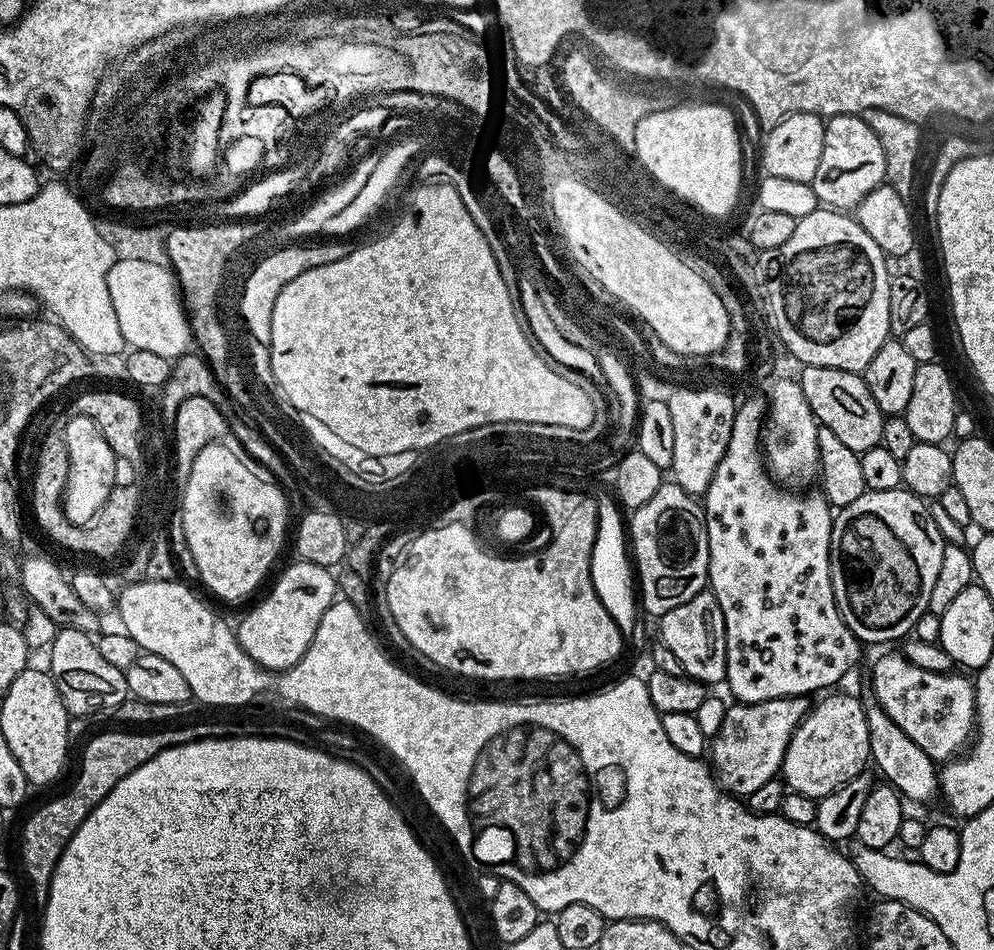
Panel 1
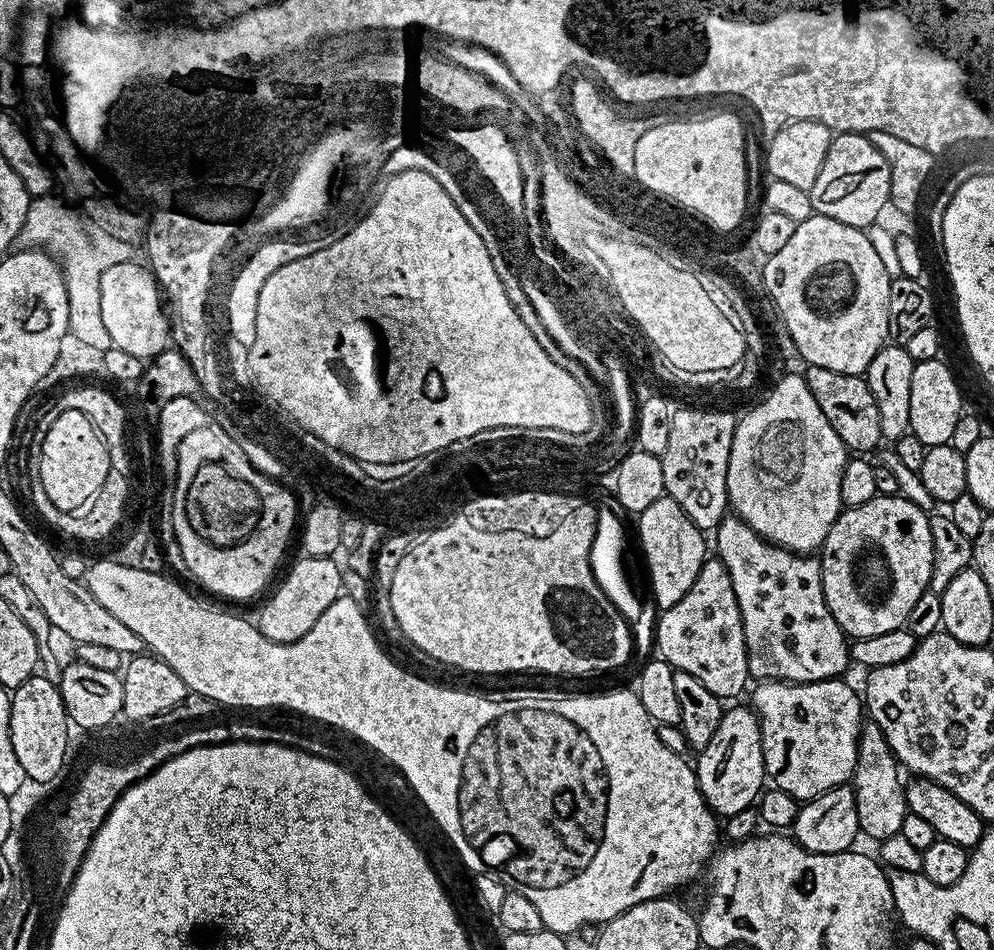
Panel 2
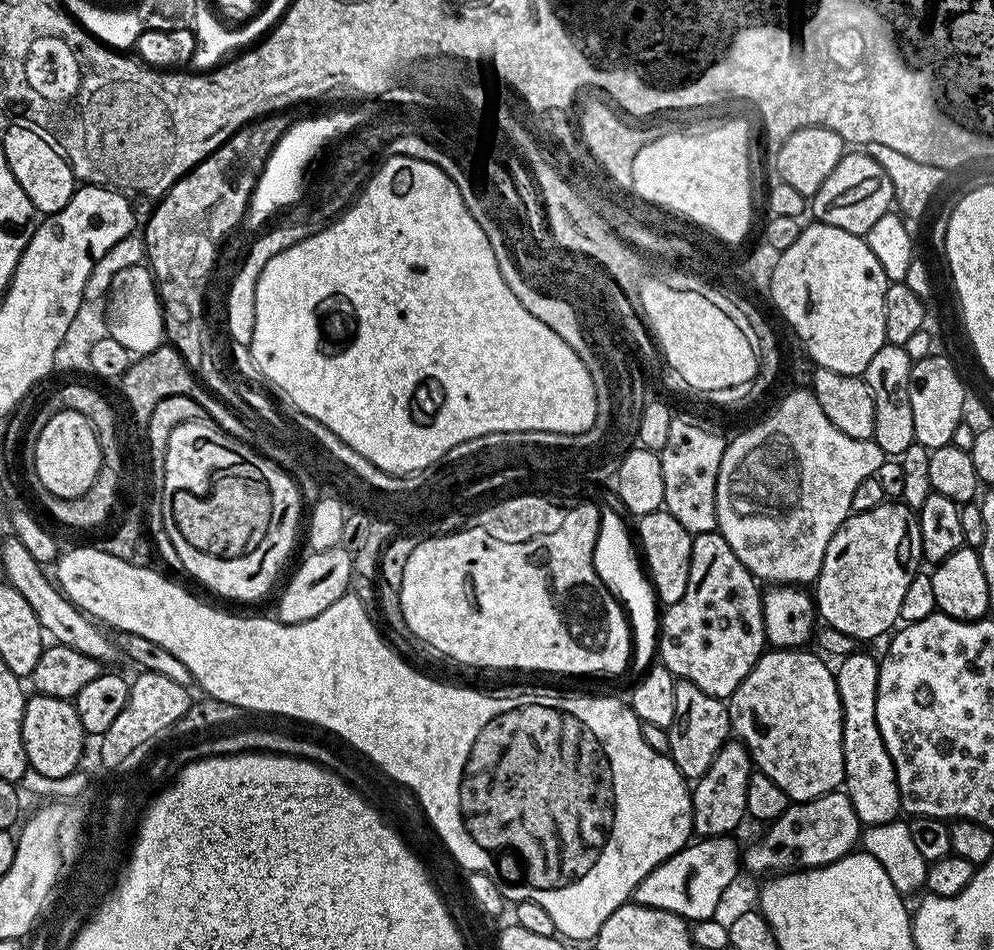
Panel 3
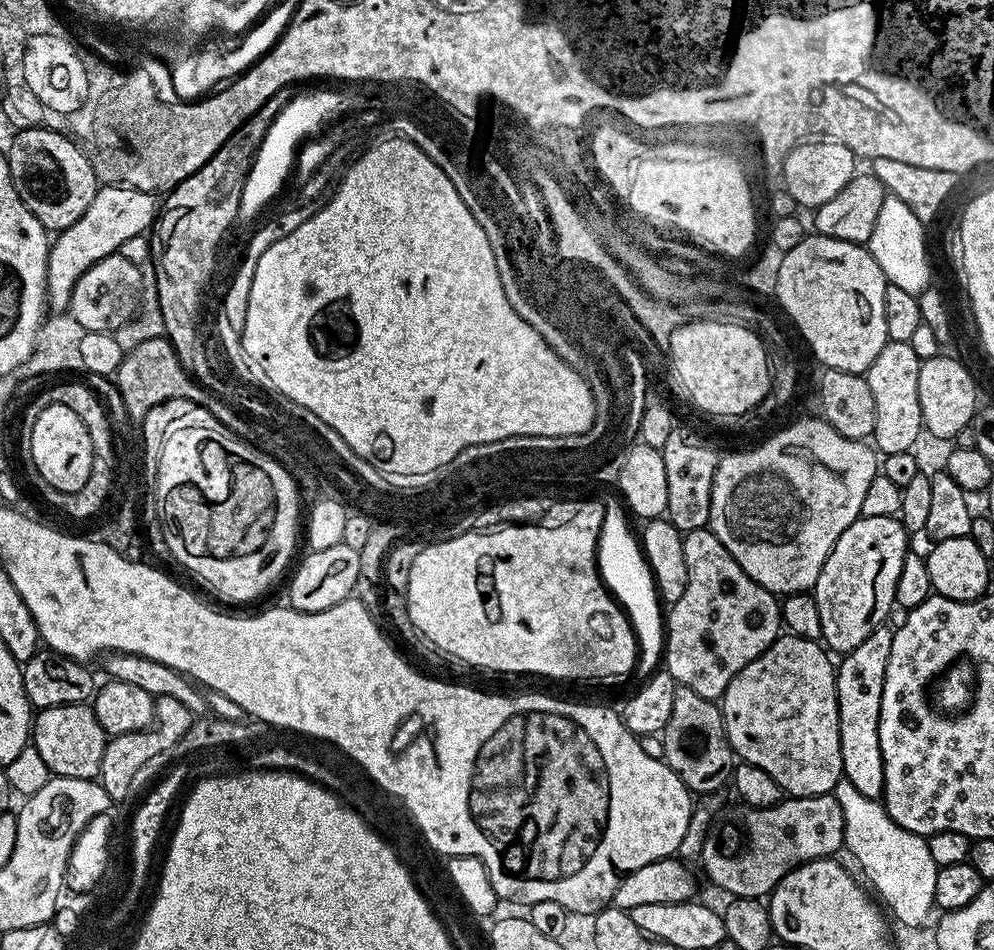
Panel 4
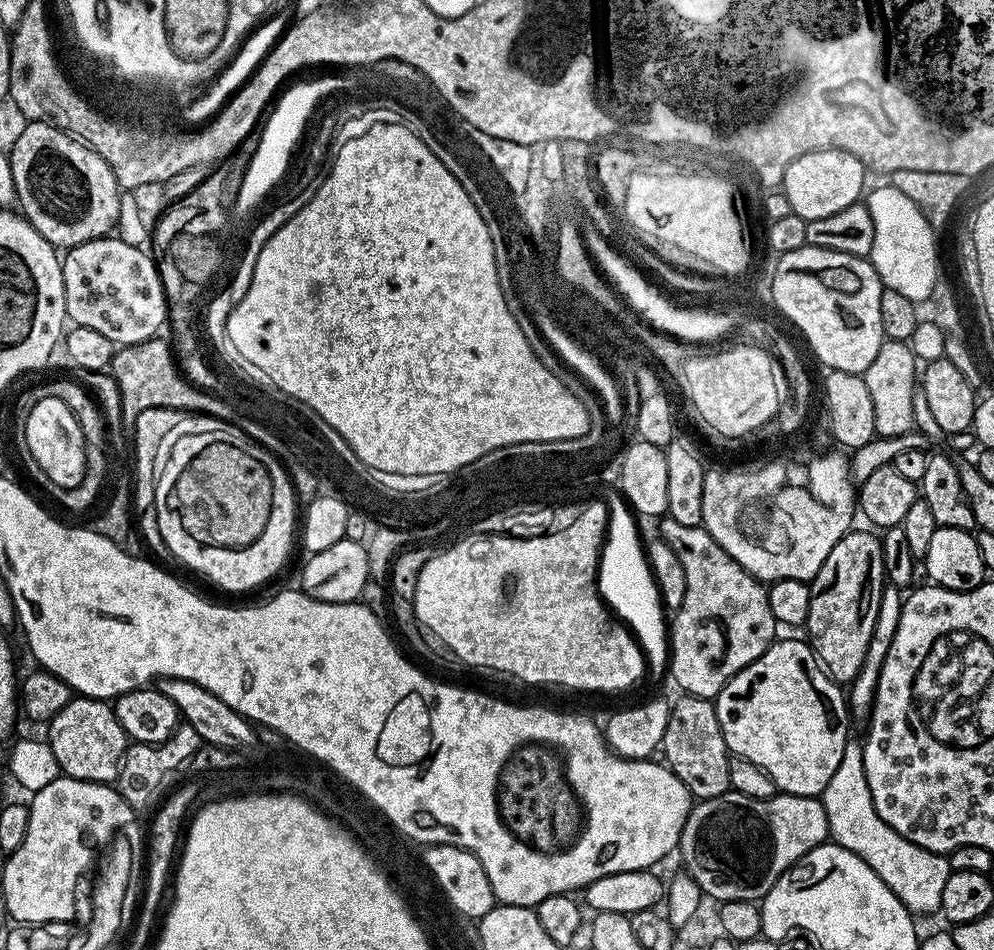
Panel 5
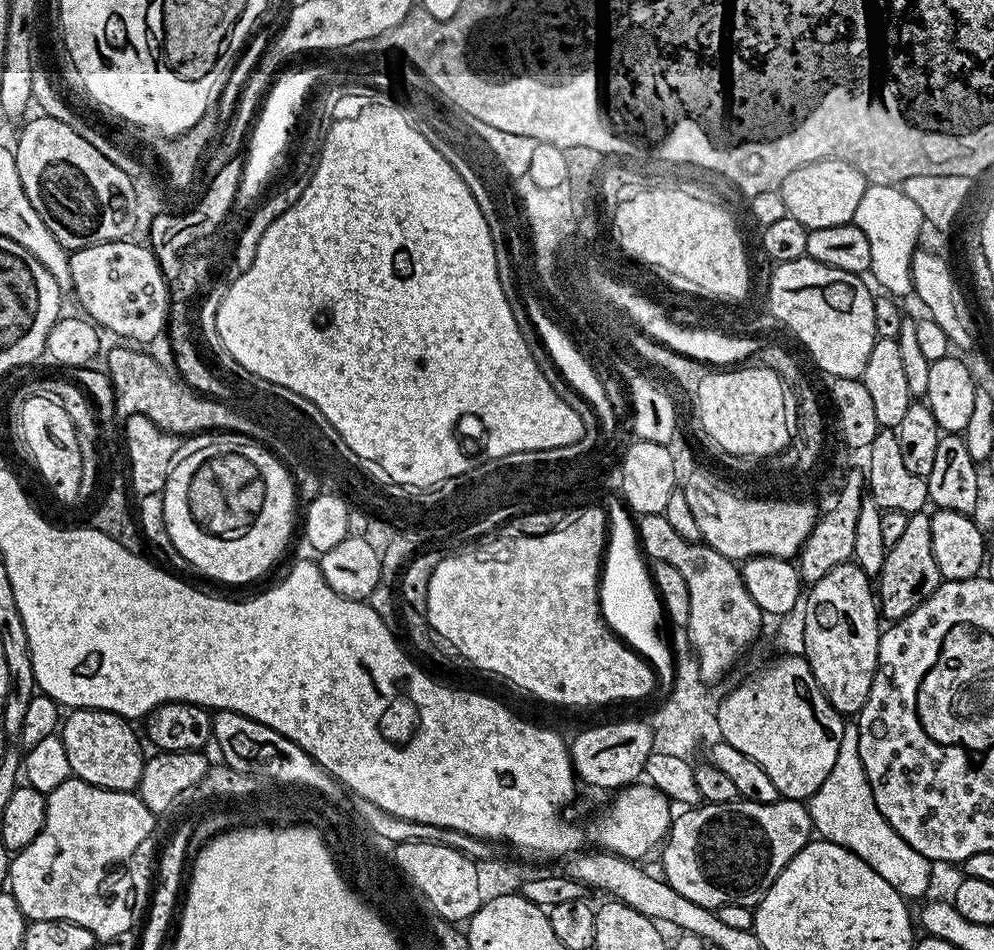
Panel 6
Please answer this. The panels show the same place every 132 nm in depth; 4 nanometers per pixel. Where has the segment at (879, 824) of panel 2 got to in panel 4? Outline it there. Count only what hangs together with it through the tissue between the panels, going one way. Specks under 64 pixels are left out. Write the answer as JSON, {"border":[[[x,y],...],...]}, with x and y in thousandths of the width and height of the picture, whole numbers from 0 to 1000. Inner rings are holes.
{"border":[[[888,657],[876,665],[859,684],[850,687],[841,701],[844,788],[847,789],[848,820],[854,821],[871,840],[884,843],[889,837],[889,799],[885,779],[887,722],[891,698],[898,680],[898,662]]]}

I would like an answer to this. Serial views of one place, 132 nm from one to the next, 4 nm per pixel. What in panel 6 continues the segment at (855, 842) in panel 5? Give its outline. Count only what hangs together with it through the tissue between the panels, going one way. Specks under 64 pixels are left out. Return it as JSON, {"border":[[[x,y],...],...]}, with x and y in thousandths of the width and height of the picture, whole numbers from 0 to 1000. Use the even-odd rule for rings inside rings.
{"border":[[[850,761],[843,802],[839,802],[839,811],[835,811],[831,823],[827,823],[817,841],[812,843],[811,849],[817,859],[818,873],[828,883],[867,903],[867,907],[887,920],[887,924],[891,924],[891,928],[895,928],[895,933],[899,933],[905,943],[926,943],[938,931],[939,906],[933,905],[931,901],[924,899],[924,895],[916,893],[883,853],[879,836],[875,832],[875,823],[871,819],[871,811],[867,806],[867,794],[863,794],[864,772],[862,761]]]}

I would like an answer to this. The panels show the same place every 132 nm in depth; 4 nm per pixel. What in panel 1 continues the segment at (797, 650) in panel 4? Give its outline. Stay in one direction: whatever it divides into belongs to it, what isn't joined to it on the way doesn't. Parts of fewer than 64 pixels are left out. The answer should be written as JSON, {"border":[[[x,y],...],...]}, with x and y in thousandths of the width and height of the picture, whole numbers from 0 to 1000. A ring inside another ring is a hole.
{"border":[[[833,733],[816,742],[813,753],[801,765],[801,772],[795,777],[795,785],[789,795],[787,820],[798,834],[806,834],[818,840],[834,838],[841,829],[847,829],[855,819],[870,812],[875,797],[875,777],[871,764],[869,741],[861,733]]]}

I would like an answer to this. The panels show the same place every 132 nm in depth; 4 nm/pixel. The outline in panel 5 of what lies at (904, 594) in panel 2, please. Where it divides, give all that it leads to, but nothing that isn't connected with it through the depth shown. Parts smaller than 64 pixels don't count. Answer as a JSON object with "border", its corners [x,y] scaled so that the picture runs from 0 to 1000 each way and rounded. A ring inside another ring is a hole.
{"border":[[[854,559],[841,572],[831,592],[827,592],[827,600],[816,611],[817,628],[811,654],[817,685],[830,707],[846,722],[856,720],[867,703],[891,616],[886,565],[876,559],[861,559]]]}

